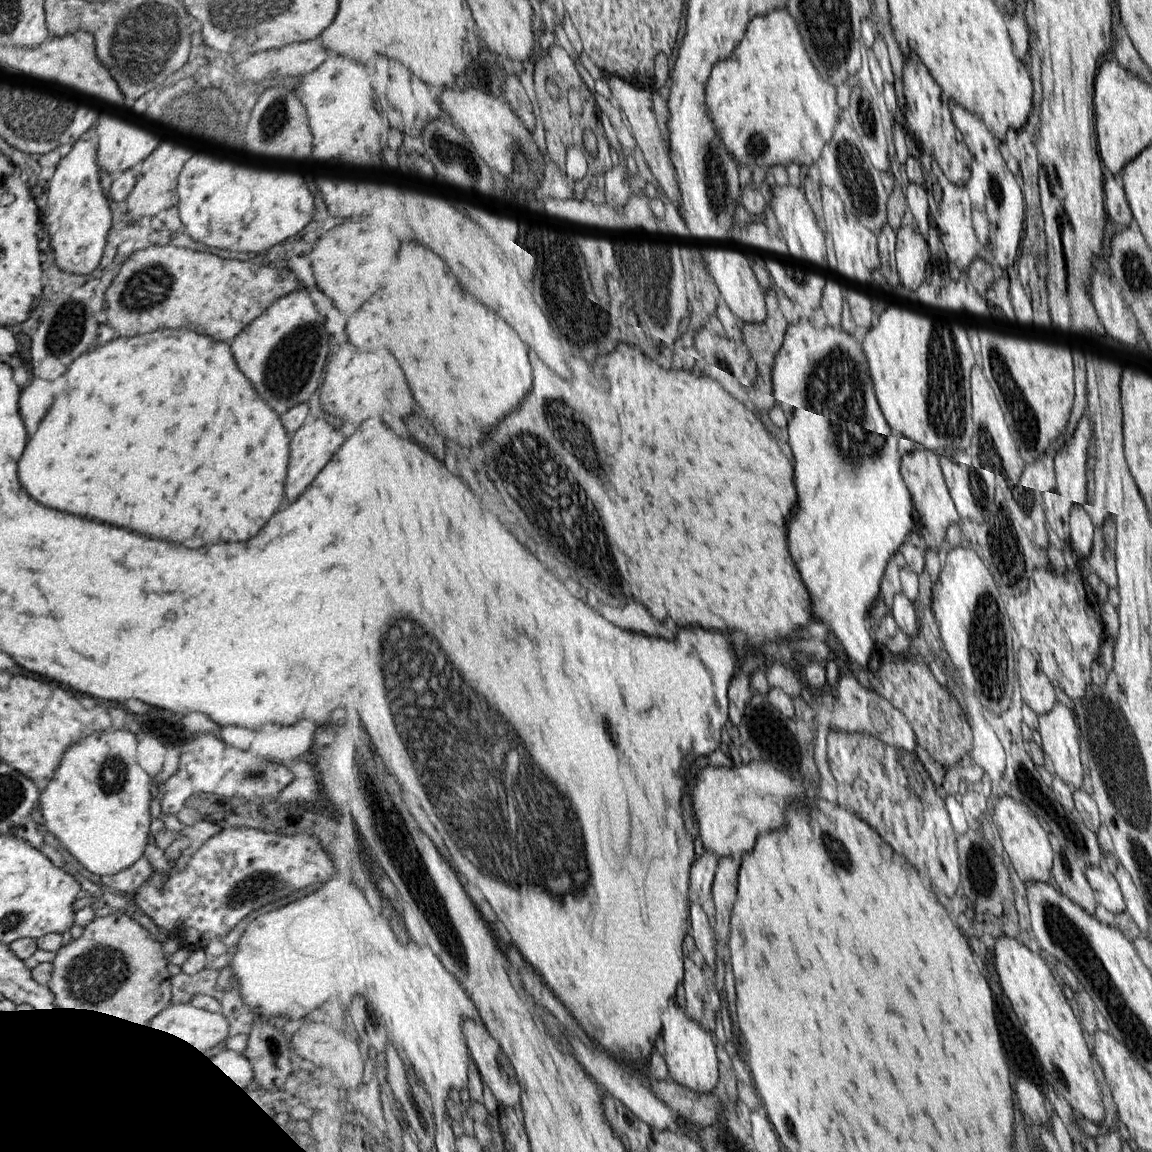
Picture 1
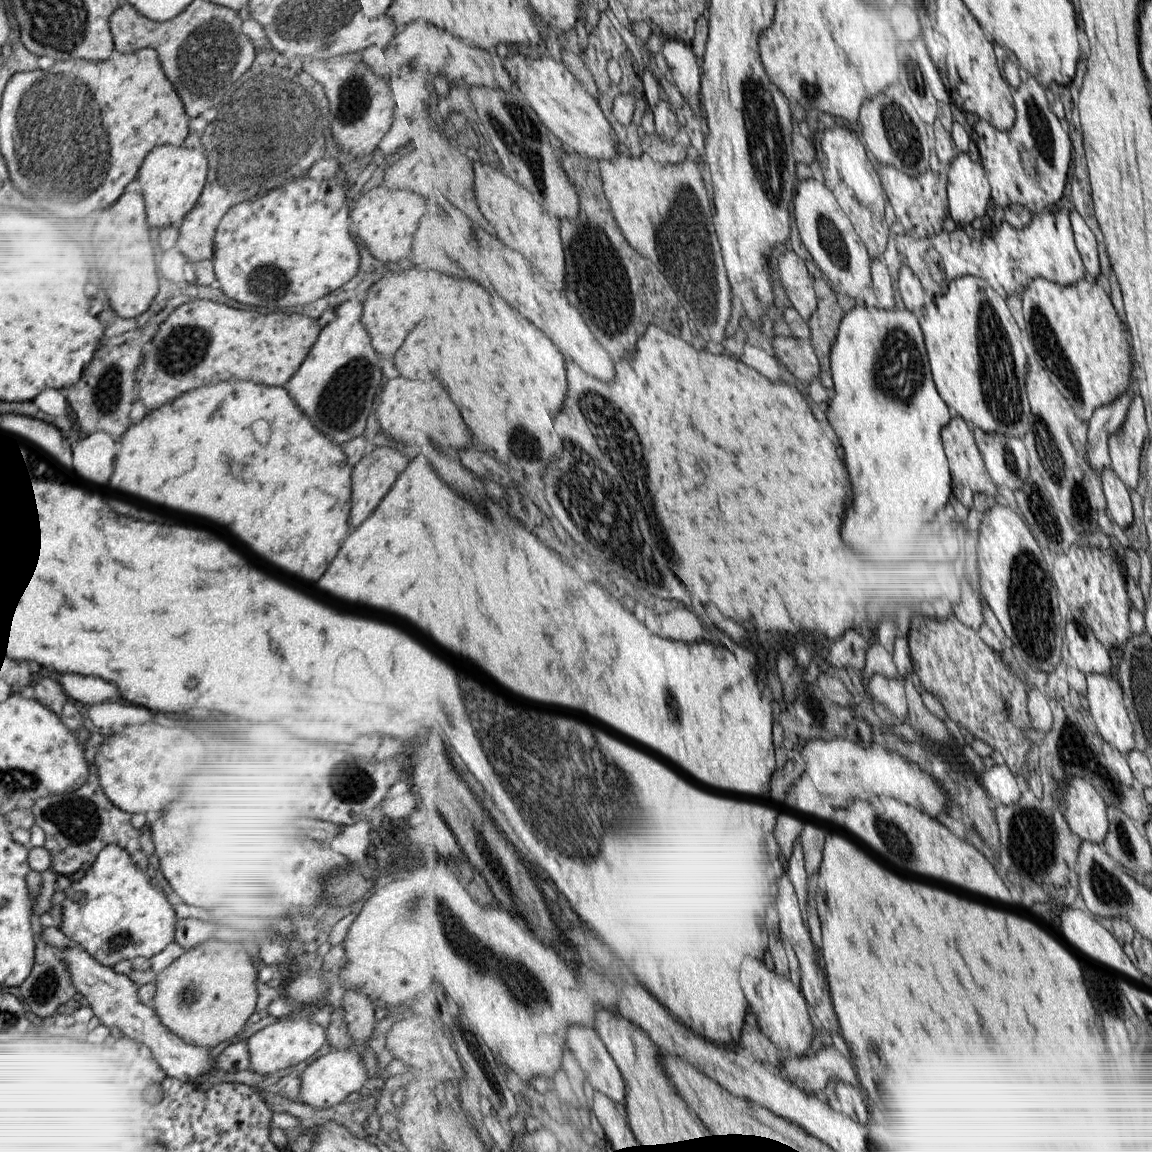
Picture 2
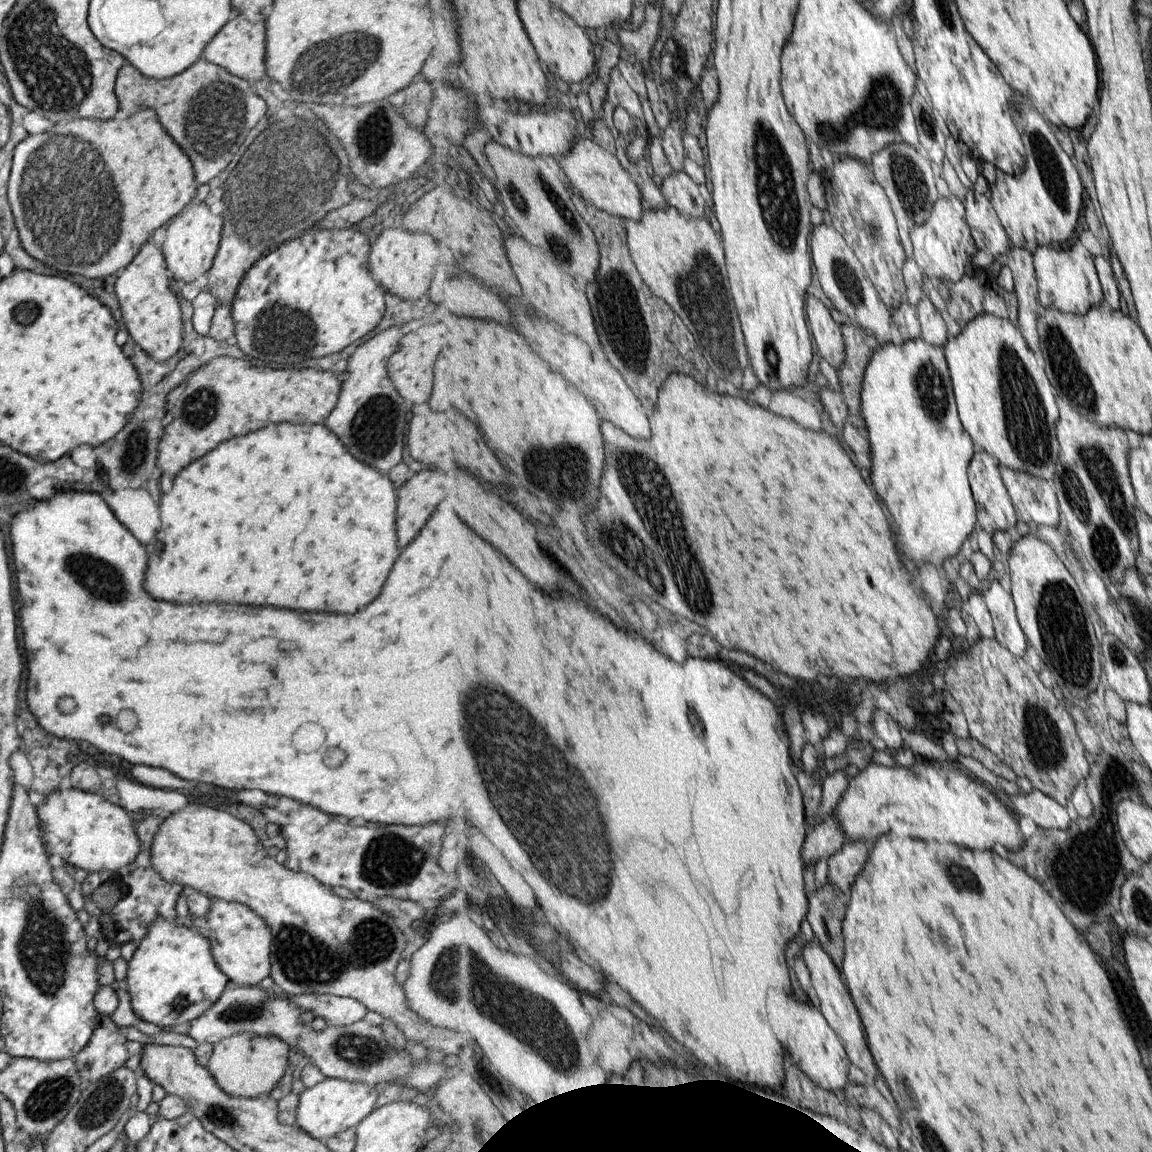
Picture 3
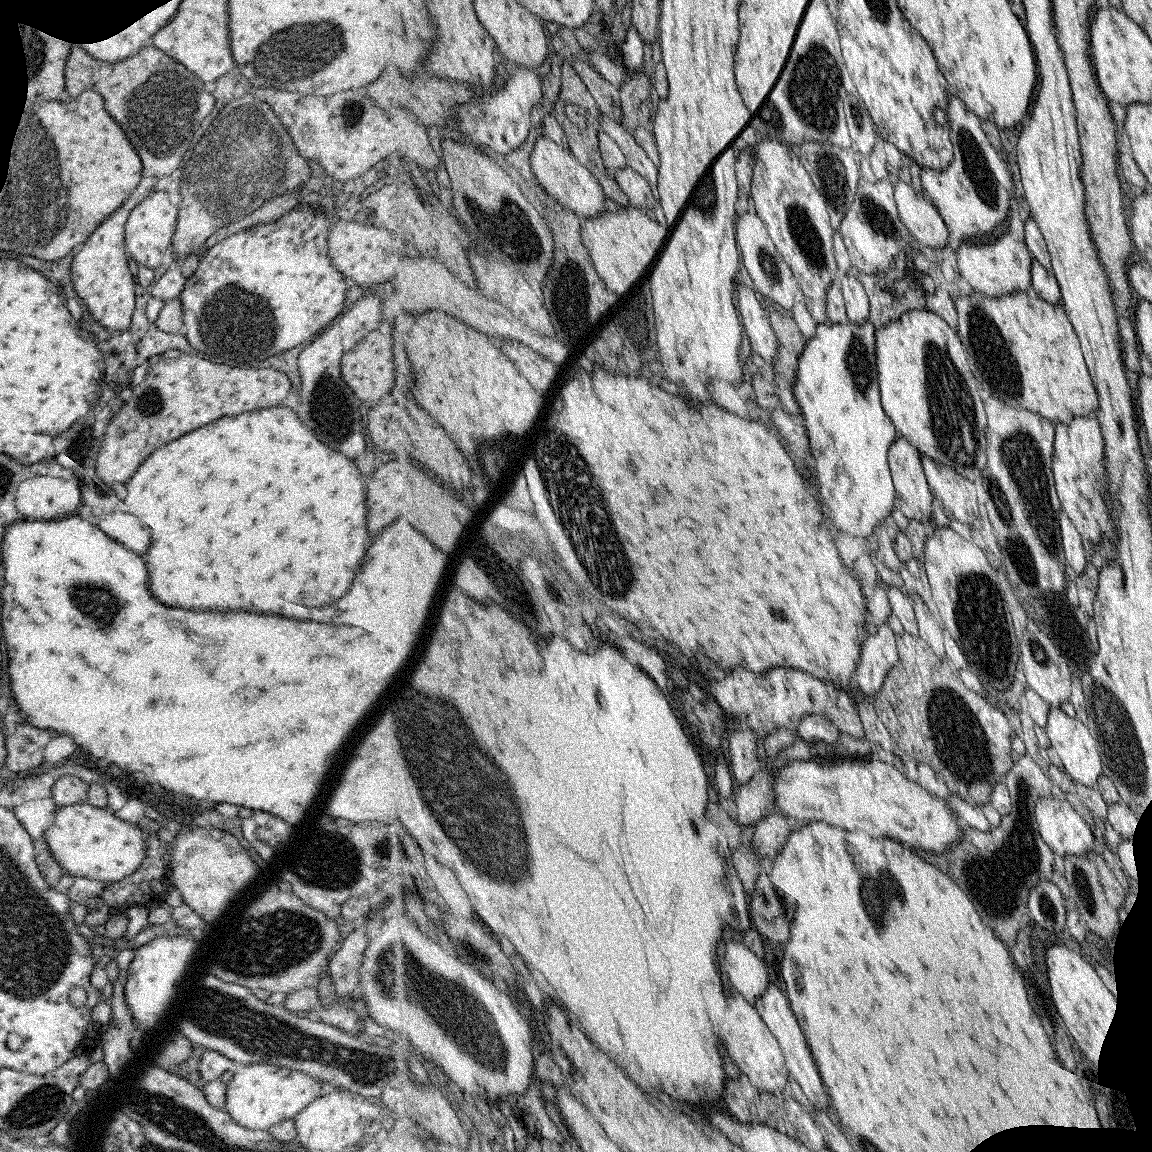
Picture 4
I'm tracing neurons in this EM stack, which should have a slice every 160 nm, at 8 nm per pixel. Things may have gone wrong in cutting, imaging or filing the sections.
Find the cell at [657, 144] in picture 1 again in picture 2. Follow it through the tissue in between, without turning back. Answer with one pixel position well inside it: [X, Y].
[686, 74]

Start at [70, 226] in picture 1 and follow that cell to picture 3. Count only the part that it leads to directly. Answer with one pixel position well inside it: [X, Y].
[150, 310]

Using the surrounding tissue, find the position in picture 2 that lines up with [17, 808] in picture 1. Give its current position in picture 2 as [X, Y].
[100, 834]

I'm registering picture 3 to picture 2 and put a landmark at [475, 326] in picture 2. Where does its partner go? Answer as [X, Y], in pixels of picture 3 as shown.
[494, 370]

